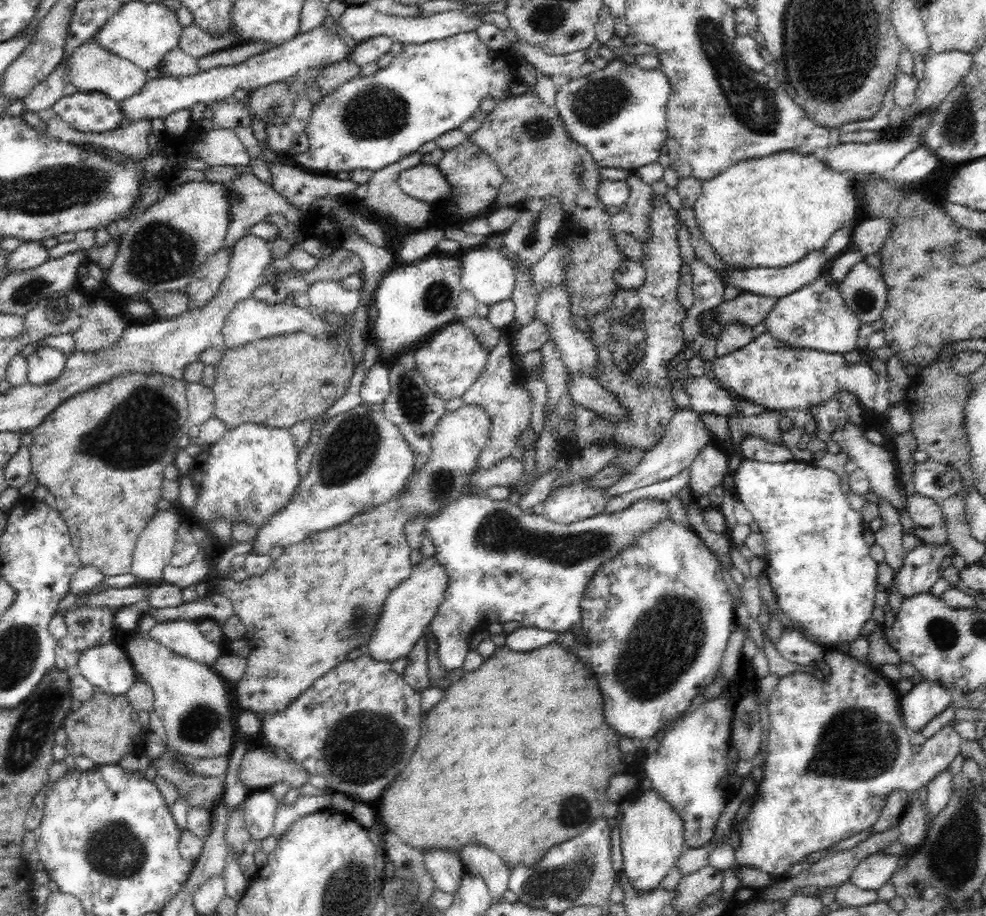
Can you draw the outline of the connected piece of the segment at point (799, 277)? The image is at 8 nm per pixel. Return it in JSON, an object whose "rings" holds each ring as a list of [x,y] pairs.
{"rings":[[[819,249],[806,254],[802,260],[787,267],[735,269],[734,267],[728,266],[723,274],[723,282],[725,284],[732,284],[740,292],[751,292],[757,295],[772,296],[779,299],[800,290],[805,284],[816,280],[824,272],[824,268],[829,270],[832,261],[829,261],[825,257],[823,249]]]}

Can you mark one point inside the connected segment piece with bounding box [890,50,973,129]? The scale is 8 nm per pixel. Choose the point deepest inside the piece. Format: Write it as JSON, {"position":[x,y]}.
{"position":[942,72]}

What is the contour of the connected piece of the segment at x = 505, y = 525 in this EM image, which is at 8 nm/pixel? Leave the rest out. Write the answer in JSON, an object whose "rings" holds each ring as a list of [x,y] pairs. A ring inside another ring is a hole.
{"rings":[[[463,494],[458,500],[444,504],[438,512],[427,516],[424,531],[435,546],[435,557],[448,571],[448,588],[444,602],[432,619],[430,628],[438,643],[439,664],[448,672],[462,667],[464,657],[469,651],[465,645],[463,631],[486,626],[493,622],[520,622],[524,628],[538,628],[552,632],[581,632],[581,601],[589,580],[596,574],[596,568],[612,558],[616,558],[640,532],[646,532],[658,522],[671,520],[668,503],[660,499],[642,499],[633,502],[628,508],[612,514],[602,513],[570,524],[560,524],[548,520],[544,513],[526,514],[518,504],[506,500],[492,500],[488,495],[475,496]],[[520,576],[520,587],[516,594],[504,593],[500,578]]]}

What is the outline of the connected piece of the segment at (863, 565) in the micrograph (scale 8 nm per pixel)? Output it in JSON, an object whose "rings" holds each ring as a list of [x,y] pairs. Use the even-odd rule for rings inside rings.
{"rings":[[[742,459],[740,467],[732,474],[734,483],[734,493],[738,500],[753,514],[753,519],[758,523],[762,536],[765,540],[765,545],[769,549],[769,557],[764,568],[769,582],[771,583],[774,596],[778,602],[778,607],[782,609],[781,613],[792,620],[790,628],[798,629],[798,623],[802,628],[799,631],[806,633],[809,638],[815,640],[820,646],[826,648],[827,651],[837,650],[838,644],[850,644],[856,638],[862,636],[861,627],[871,618],[875,617],[875,598],[876,598],[876,584],[877,584],[877,570],[879,562],[870,556],[870,545],[864,538],[864,519],[860,511],[856,511],[850,507],[847,495],[842,492],[842,482],[840,476],[832,470],[826,468],[819,468],[812,462],[793,461],[784,463],[768,463],[758,462],[754,460]]]}

